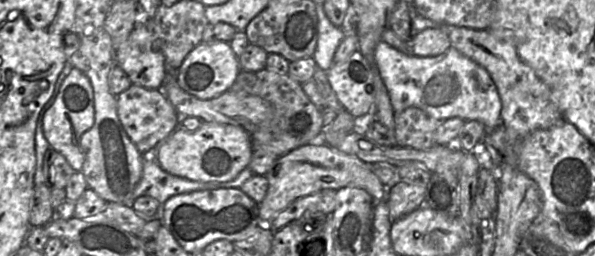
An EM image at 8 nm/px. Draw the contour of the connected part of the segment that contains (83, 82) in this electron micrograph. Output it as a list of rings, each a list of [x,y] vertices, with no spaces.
[[[72,68],[62,82],[54,102],[44,113],[42,129],[50,149],[62,154],[75,172],[81,172],[84,163],[80,138],[93,123],[94,99],[91,82],[83,72]]]

